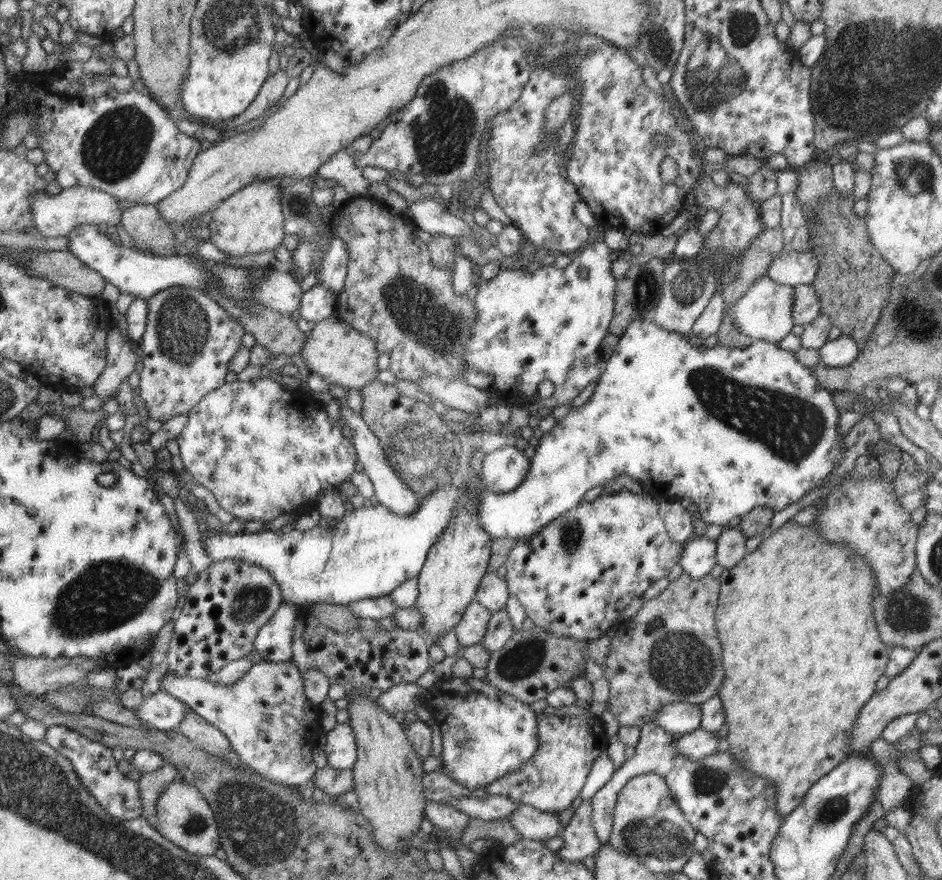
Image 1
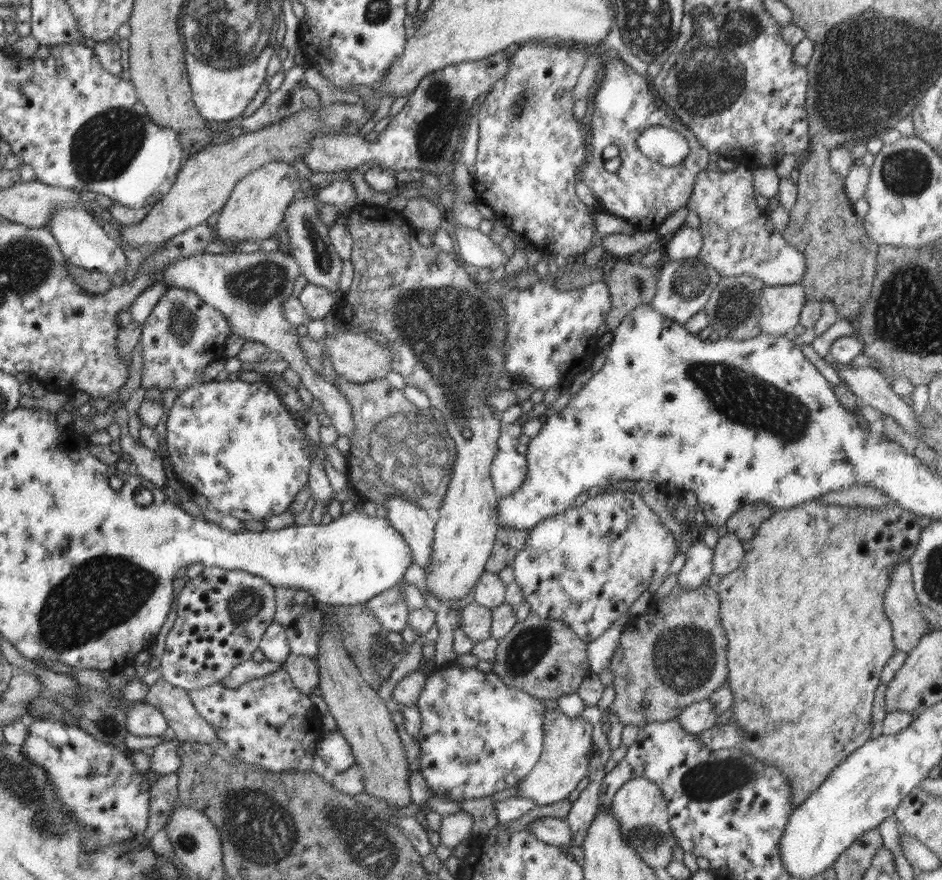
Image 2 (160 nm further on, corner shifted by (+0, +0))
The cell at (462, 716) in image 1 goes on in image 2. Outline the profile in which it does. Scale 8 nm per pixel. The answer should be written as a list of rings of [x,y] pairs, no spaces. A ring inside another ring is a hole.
[[[455,661],[434,668],[425,678],[425,686],[416,706],[421,715],[420,734],[415,738],[420,745],[420,770],[429,790],[437,792],[447,801],[490,797],[494,792],[517,786],[534,768],[544,751],[546,706],[523,690],[506,686],[492,671],[464,668]]]

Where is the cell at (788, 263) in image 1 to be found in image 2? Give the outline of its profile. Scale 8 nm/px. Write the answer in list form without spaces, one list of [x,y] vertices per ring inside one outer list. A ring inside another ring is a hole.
[[[737,165],[736,170],[729,172],[702,169],[698,173],[690,200],[687,200],[687,207],[700,217],[698,230],[702,234],[703,243],[699,258],[712,266],[721,277],[754,278],[768,286],[800,284],[806,274],[804,256],[776,232],[772,217],[757,206],[754,193],[753,171],[744,165]]]

